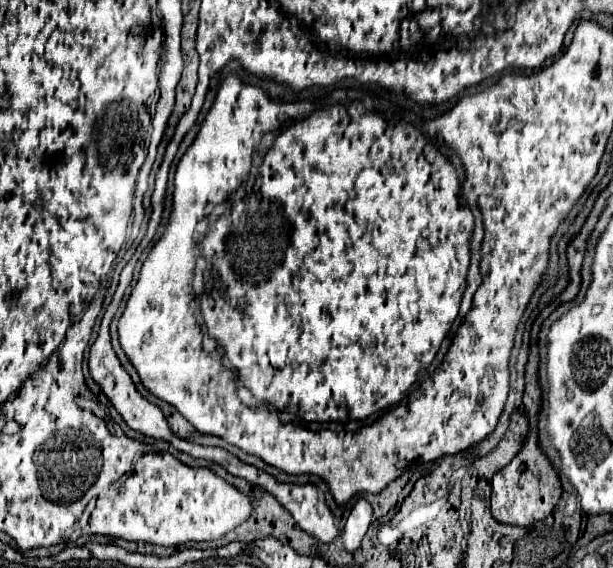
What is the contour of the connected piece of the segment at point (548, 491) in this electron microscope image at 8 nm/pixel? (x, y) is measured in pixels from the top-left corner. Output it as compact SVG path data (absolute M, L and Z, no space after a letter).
M535 447L533 451L525 451L517 455L517 461L513 467L507 467L507 473L497 473L493 477L493 493L491 493L491 511L493 517L507 525L519 525L519 527L531 527L535 521L545 519L555 503L561 497L561 481L551 465L551 461L545 457L545 453Z

